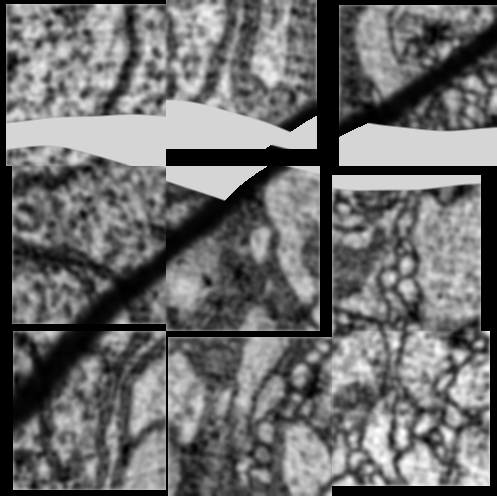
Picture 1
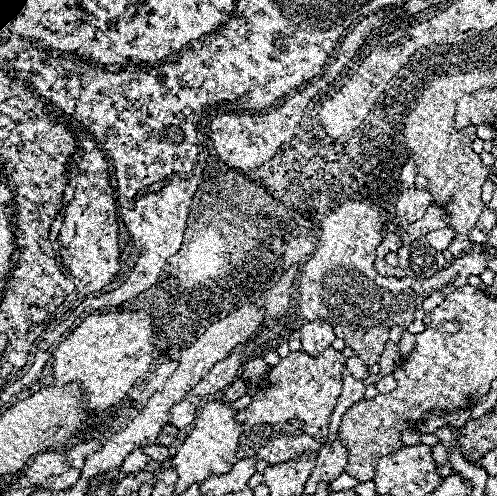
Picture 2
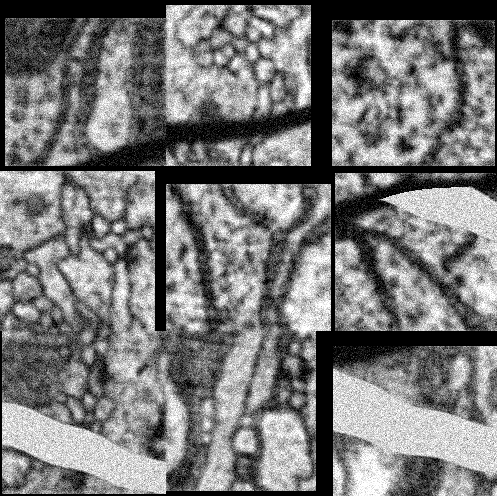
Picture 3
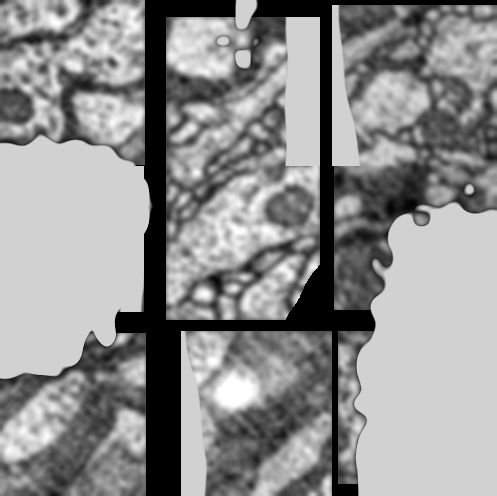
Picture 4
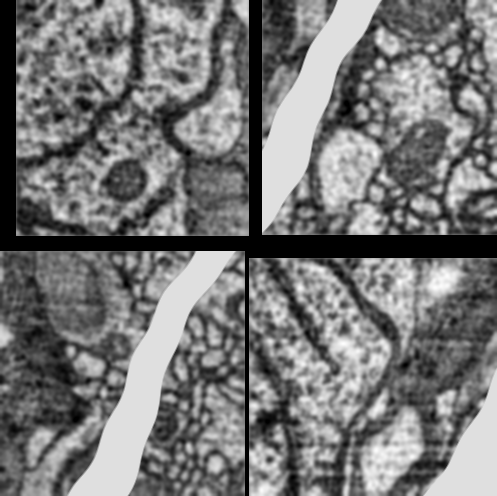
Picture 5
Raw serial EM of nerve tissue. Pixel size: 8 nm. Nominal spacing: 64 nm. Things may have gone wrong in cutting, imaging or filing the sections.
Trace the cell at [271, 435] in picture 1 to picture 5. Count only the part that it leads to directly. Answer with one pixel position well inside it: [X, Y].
[305, 192]

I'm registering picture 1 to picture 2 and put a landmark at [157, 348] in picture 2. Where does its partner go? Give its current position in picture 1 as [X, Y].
[205, 381]

